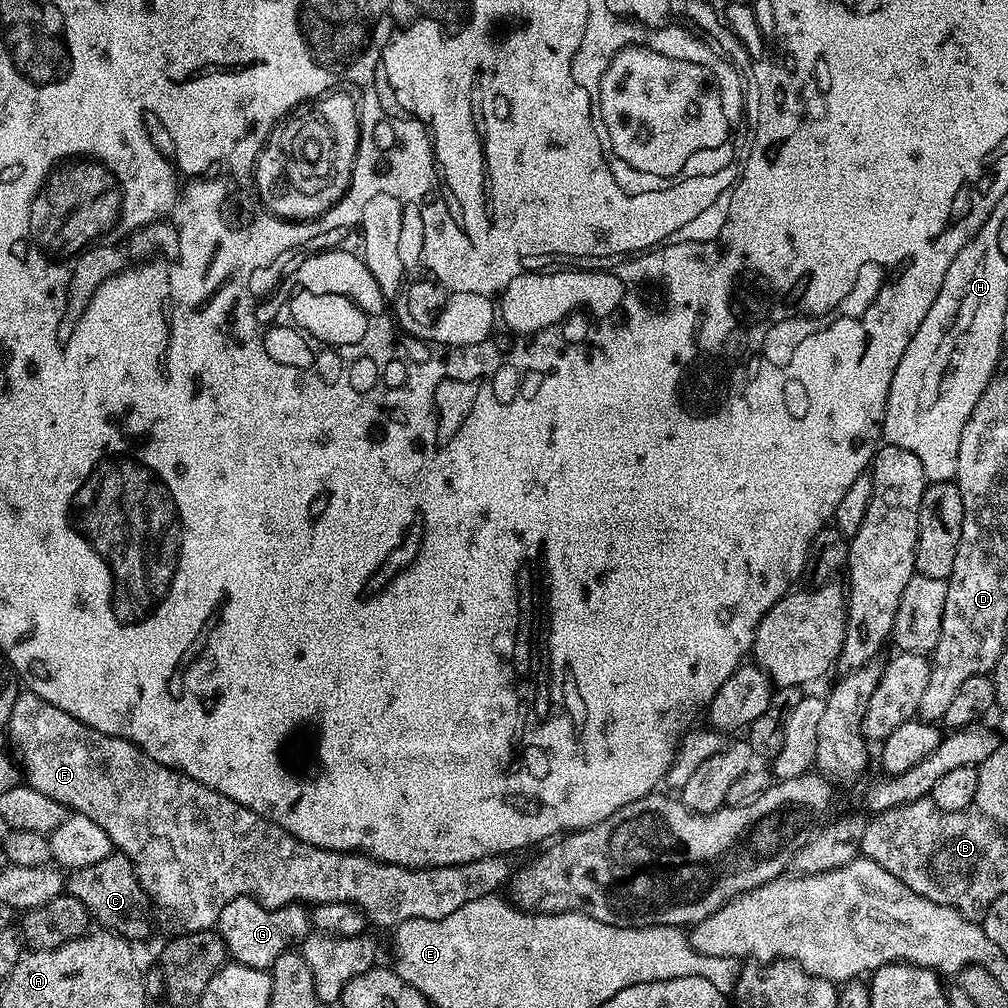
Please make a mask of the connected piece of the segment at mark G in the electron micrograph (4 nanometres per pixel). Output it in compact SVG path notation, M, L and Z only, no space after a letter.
M236 896L216 919L215 931L220 933L222 942L228 947L229 957L237 964L271 969L278 954L289 951L310 931L310 912L303 903L287 904L281 908L263 908L259 900L251 896Z

